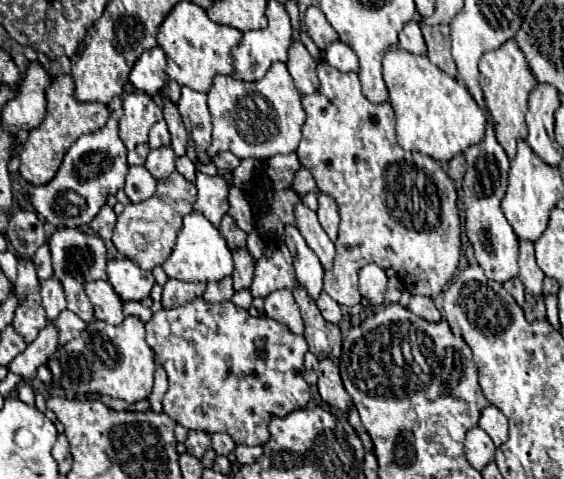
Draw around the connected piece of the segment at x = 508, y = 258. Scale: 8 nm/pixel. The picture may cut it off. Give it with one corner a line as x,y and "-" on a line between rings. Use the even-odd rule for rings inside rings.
491,119
487,123
485,139
479,145
469,147
465,153
465,159
469,163
465,179
463,179
463,195
465,195
465,205
467,205
467,211
465,211
467,237
475,249
475,259
483,267
485,275
499,283
505,283
519,275
519,265
517,265
519,241
501,209
501,199
507,189
509,159
507,159
507,153
501,149
501,145
495,139

